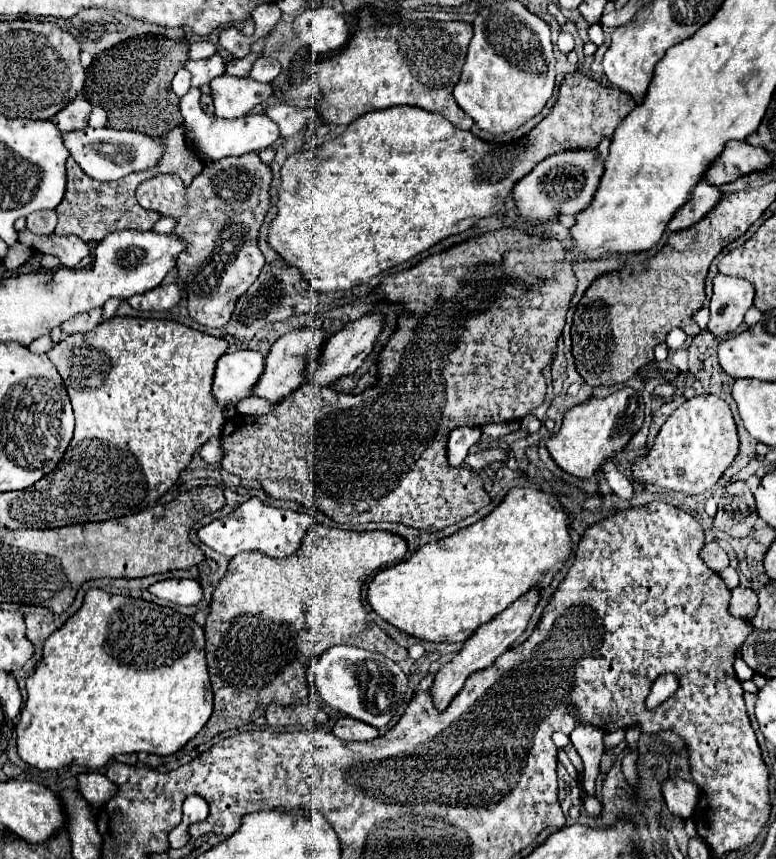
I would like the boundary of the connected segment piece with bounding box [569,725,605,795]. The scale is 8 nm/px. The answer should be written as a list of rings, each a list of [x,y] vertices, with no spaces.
[[[579,725],[569,737],[577,753],[581,755],[585,763],[583,771],[583,789],[589,791],[589,795],[595,795],[595,777],[599,775],[599,759],[605,751],[603,745],[603,731],[593,725]]]

